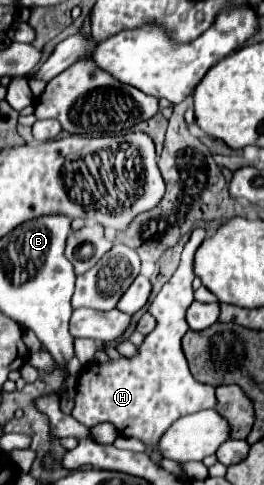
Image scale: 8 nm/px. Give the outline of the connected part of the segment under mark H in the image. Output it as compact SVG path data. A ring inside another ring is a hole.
M205 227L193 229L181 253L179 269L149 305L149 313L155 317L157 325L149 335L145 335L145 341L141 347L137 347L137 353L133 357L109 359L109 365L89 363L83 367L77 379L77 395L71 415L85 427L95 427L97 423L109 421L121 435L137 437L149 447L155 447L161 433L165 433L173 421L201 409L213 409L217 405L215 389L211 385L199 383L189 373L187 359L181 351L181 337L189 331L189 325L185 323L185 311L193 301L193 253L205 235Z

